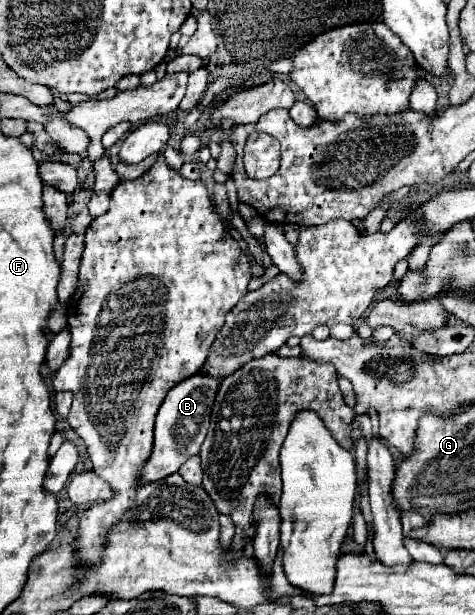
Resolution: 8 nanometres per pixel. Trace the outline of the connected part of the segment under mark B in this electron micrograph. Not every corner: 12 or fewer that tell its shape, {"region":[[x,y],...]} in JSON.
{"region":[[198,372],[156,416],[142,482],[162,480],[206,438],[222,378]]}

